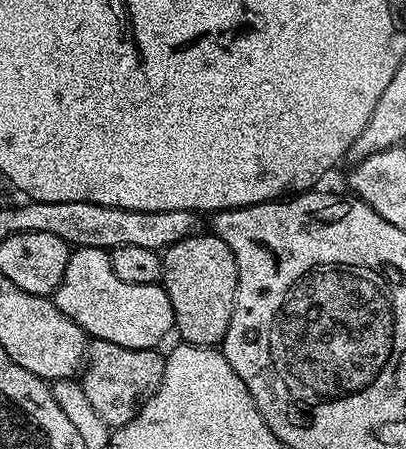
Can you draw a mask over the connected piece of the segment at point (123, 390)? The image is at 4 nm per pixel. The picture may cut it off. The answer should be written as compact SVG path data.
M91 340L80 373L80 384L96 415L100 415L111 430L122 429L136 416L143 401L158 390L165 366L165 356L157 348L129 349L116 343Z

